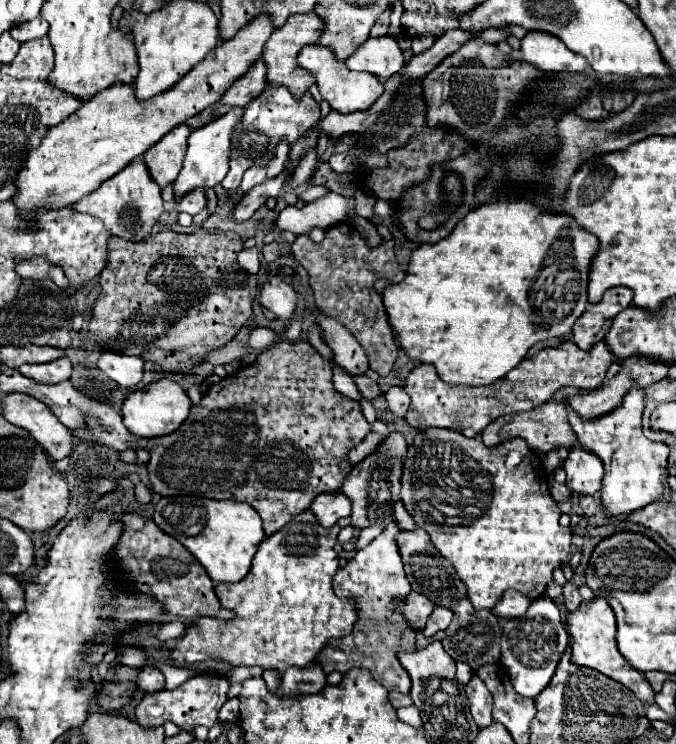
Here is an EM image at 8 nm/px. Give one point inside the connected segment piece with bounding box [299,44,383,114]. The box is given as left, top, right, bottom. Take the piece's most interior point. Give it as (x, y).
(347, 91)

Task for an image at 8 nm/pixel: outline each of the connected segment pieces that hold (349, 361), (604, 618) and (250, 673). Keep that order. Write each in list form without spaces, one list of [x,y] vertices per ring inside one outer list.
[[[319,316],[317,320],[325,332],[327,346],[333,350],[335,362],[349,374],[365,374],[365,370],[369,368],[367,356],[359,342],[351,336],[351,332],[347,332],[337,320],[331,320],[327,316]]]
[[[595,598],[591,602],[581,602],[581,608],[567,616],[567,632],[571,636],[571,650],[573,650],[571,662],[575,662],[577,666],[589,666],[589,668],[599,670],[601,674],[617,680],[619,684],[623,684],[631,692],[635,692],[635,696],[639,696],[639,700],[643,700],[645,706],[655,702],[655,692],[653,692],[649,680],[645,678],[645,674],[631,668],[631,664],[627,664],[627,660],[623,660],[621,652],[617,650],[617,640],[615,640],[617,624],[615,624],[615,614],[613,614],[611,606],[607,604],[607,600]]]
[[[239,666],[239,668],[235,668],[227,678],[229,678],[231,682],[243,682],[243,680],[247,680],[247,678],[261,676],[261,674],[263,674],[263,668],[259,668],[259,666],[253,666],[253,668],[249,668],[249,666]]]

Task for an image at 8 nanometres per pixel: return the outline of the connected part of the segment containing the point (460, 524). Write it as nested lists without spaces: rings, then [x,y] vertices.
[[[449,428],[421,432],[411,444],[411,456],[407,456],[407,464],[403,466],[401,484],[405,508],[415,518],[417,526],[423,526],[431,534],[439,554],[453,562],[477,610],[491,610],[507,588],[521,590],[531,600],[543,596],[547,584],[553,580],[553,570],[569,560],[571,528],[559,524],[561,510],[545,490],[545,468],[541,458],[531,452],[523,438],[511,438],[491,448],[483,444],[481,436],[467,438]]]

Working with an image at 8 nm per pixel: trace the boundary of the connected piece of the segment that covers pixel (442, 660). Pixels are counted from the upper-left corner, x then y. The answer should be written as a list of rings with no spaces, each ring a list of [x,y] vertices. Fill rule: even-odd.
[[[439,640],[429,642],[425,648],[417,648],[413,652],[399,652],[397,658],[413,680],[409,696],[416,707],[423,705],[422,692],[431,676],[455,680],[455,662],[443,650],[443,644]]]

